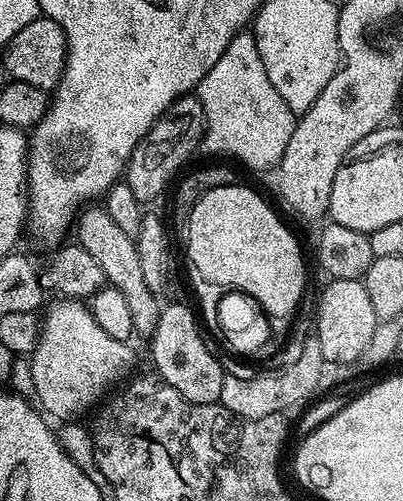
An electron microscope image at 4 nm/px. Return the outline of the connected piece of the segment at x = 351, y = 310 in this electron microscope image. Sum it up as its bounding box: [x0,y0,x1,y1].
[315,279,379,363]

